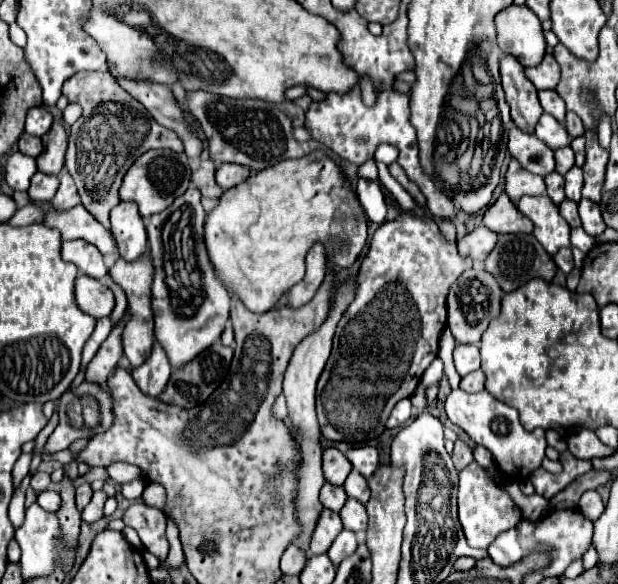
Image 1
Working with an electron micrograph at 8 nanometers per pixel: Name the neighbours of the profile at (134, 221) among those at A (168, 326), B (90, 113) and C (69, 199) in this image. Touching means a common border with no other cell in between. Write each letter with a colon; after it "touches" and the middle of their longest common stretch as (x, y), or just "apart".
A: touches (146, 236)
B: touches (109, 215)
C: apart

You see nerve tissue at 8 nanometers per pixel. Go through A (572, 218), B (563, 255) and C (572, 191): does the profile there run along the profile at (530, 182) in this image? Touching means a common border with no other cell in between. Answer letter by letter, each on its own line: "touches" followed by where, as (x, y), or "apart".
A: apart
B: apart
C: apart

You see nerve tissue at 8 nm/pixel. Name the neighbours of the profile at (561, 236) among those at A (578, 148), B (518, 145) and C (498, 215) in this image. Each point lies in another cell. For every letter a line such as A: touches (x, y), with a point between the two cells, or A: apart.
A: apart
B: apart
C: touches (526, 216)

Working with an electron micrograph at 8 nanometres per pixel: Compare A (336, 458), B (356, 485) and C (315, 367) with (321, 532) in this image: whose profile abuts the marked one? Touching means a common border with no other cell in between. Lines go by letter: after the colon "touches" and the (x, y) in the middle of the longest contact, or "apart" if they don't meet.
A: apart
B: apart
C: touches (313, 531)

